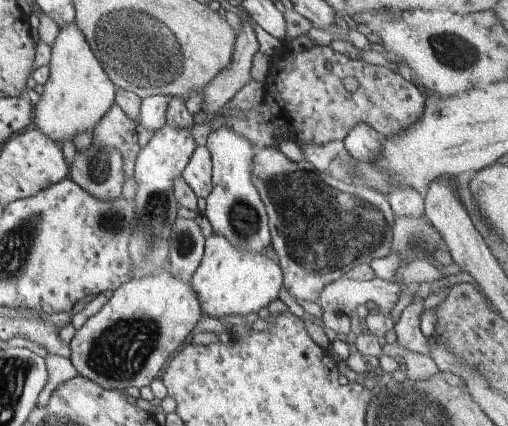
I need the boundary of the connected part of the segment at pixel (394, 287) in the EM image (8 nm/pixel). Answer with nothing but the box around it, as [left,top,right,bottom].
[319,274,401,335]

